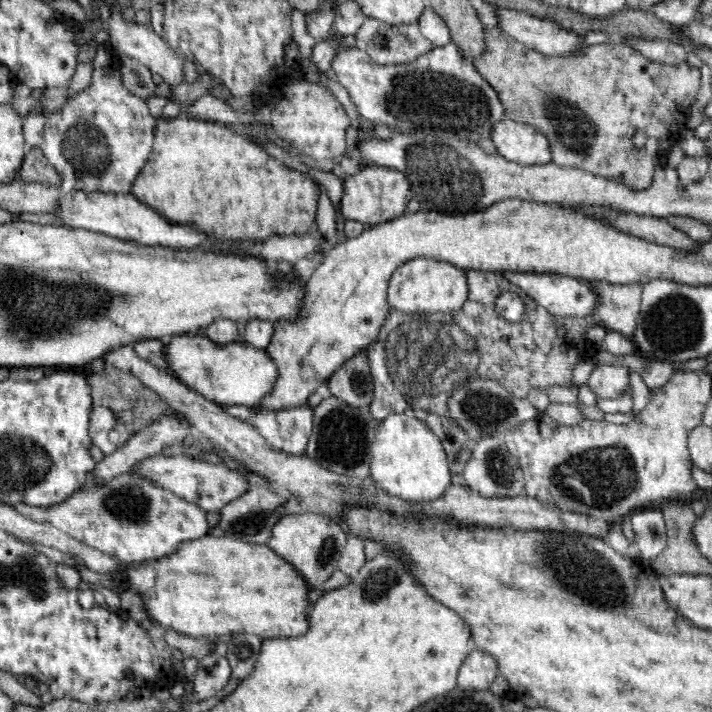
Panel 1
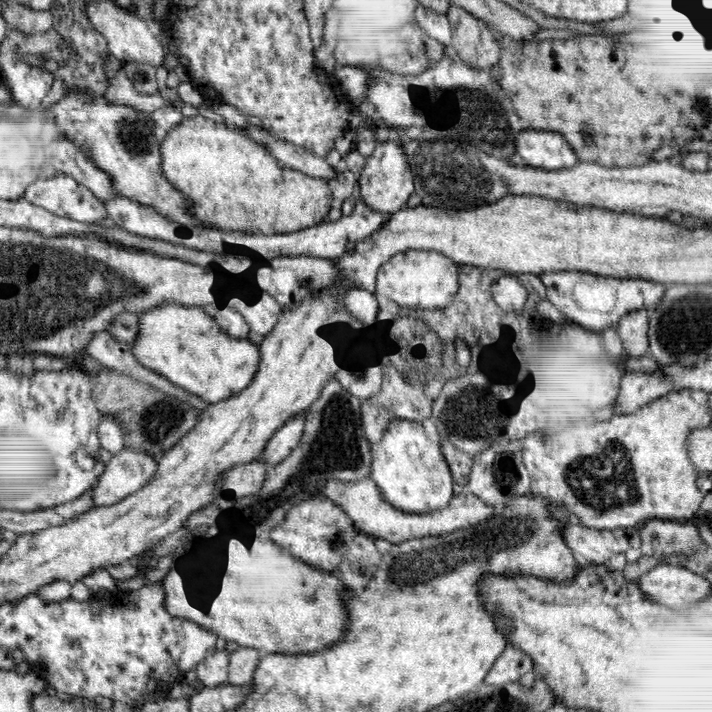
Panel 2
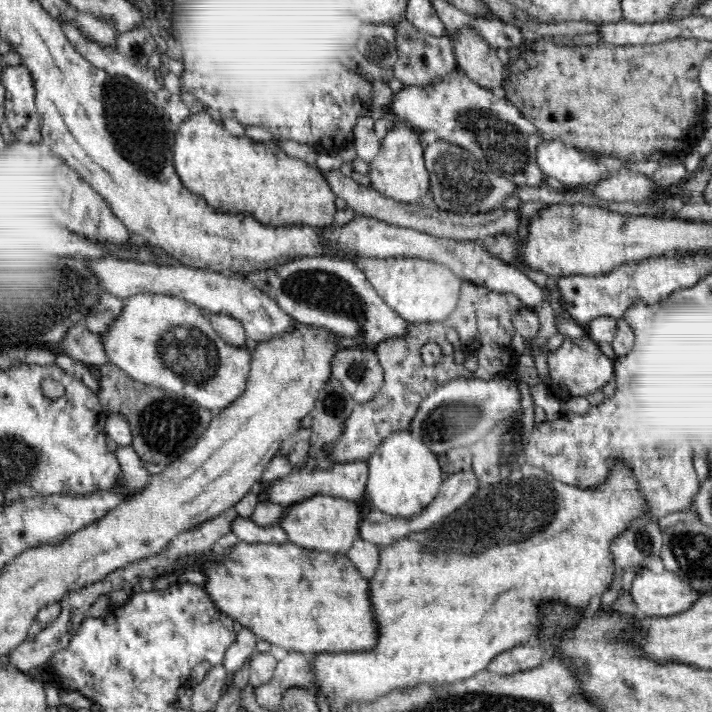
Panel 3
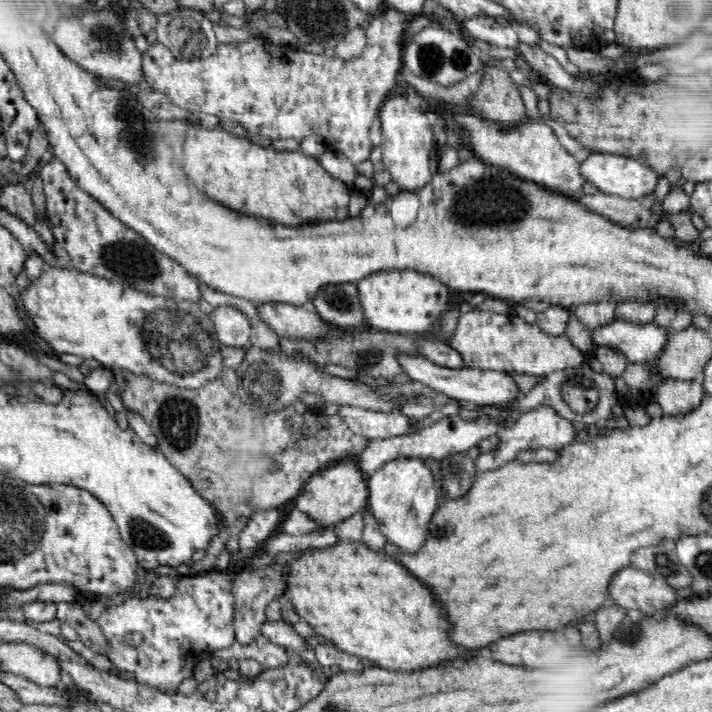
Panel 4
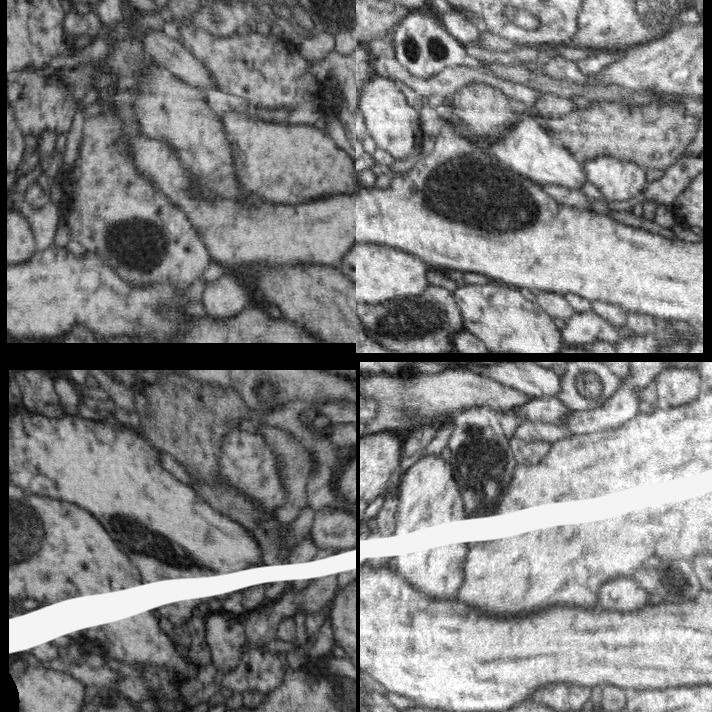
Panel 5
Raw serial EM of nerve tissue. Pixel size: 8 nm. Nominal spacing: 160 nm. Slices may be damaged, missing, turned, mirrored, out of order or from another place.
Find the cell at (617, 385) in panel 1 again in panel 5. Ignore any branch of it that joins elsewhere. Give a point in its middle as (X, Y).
(501, 317)

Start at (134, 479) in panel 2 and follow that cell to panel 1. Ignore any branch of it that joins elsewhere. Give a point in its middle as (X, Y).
(210, 485)

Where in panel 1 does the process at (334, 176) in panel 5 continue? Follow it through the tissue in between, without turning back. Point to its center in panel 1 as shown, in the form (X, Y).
(202, 174)

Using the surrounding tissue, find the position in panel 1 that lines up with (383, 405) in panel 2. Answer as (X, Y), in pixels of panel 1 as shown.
(382, 409)

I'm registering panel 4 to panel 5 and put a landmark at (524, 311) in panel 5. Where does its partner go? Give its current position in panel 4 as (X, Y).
(527, 327)

